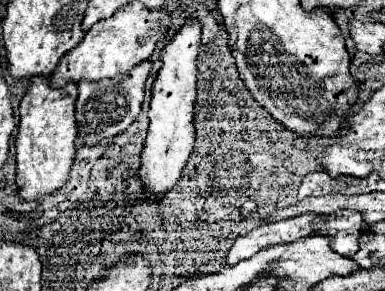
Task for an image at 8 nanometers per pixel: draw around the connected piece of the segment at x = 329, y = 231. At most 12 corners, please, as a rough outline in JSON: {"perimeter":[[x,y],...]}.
{"perimeter":[[359,211],[329,215],[321,235],[333,251],[353,257],[369,225]]}

